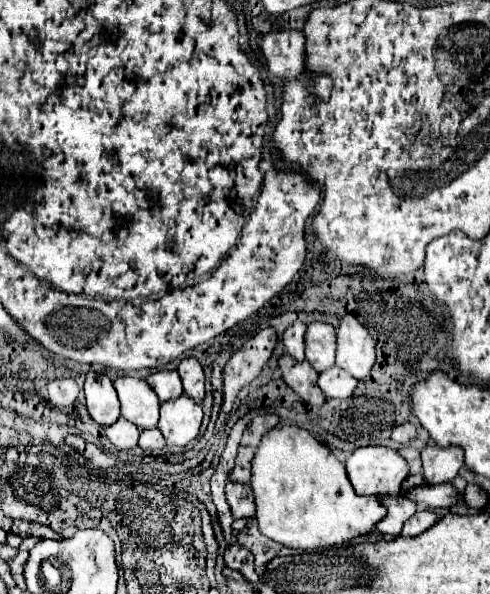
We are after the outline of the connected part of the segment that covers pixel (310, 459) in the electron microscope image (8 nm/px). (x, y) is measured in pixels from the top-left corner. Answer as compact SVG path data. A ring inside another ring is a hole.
M296 424L276 426L262 436L252 458L250 486L256 502L258 530L288 548L320 548L342 544L344 540L370 532L376 522L386 516L386 508L382 508L378 496L358 496L346 476L344 464L308 430Z

